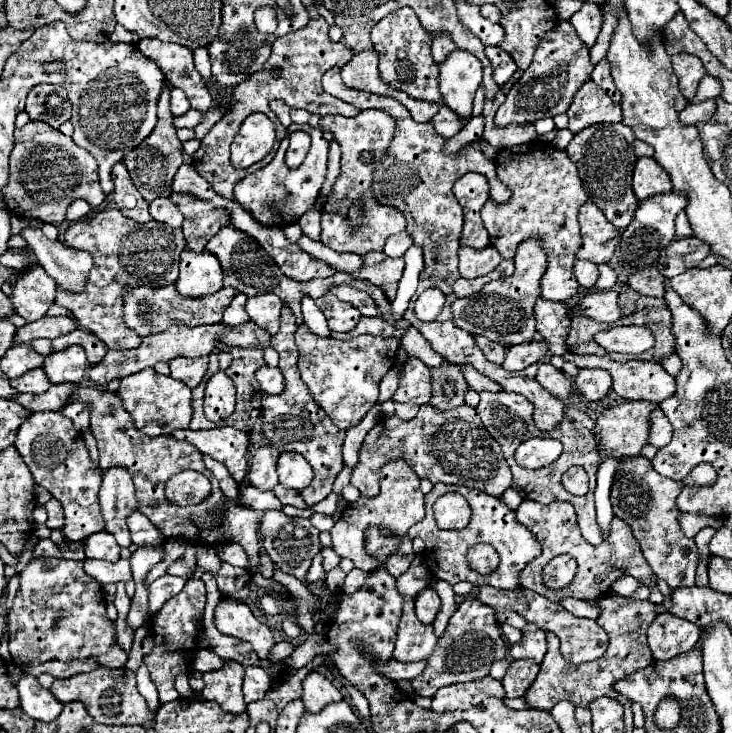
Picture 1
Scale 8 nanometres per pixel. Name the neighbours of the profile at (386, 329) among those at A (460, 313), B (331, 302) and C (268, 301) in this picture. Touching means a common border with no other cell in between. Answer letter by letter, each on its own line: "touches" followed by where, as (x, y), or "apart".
A: apart
B: touches (350, 330)
C: apart

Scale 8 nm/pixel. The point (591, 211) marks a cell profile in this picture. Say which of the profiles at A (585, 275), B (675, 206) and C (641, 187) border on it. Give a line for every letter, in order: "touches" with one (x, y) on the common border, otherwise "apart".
A: touches (588, 260)
B: touches (616, 247)
C: apart

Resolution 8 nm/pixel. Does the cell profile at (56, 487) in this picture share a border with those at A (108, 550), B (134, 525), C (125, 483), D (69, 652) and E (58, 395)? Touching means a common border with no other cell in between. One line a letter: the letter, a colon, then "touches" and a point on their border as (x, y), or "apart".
A: touches (93, 534)
B: apart
C: touches (99, 502)
D: apart
E: touches (46, 411)

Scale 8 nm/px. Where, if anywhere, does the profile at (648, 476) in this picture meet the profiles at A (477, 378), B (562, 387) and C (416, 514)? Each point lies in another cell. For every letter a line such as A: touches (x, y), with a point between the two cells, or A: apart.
A: apart
B: apart
C: apart

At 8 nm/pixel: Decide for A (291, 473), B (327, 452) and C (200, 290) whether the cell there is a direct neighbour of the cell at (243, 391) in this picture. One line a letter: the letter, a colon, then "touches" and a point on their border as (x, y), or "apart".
A: apart
B: touches (260, 402)
C: apart

